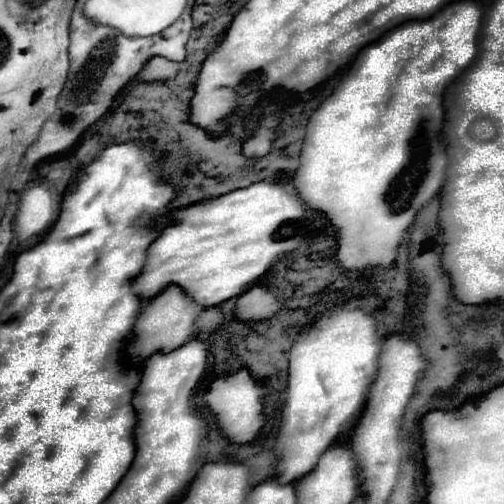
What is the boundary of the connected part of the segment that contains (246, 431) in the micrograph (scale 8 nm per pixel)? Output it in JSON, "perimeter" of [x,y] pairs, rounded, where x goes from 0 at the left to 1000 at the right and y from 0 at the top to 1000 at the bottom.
{"perimeter":[[[476,730],[464,742],[448,742],[448,746],[437,746],[437,750],[421,754],[401,786],[405,786],[413,817],[425,821],[429,841],[433,841],[440,865],[452,877],[460,877],[460,881],[500,881],[516,865],[516,857],[528,841],[524,794],[528,794],[532,782],[536,782],[532,758],[504,750],[492,730]]]}

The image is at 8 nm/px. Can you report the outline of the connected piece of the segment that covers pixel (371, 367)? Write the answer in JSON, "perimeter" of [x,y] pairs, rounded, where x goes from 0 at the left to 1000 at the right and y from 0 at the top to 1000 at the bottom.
{"perimeter":[[[698,599],[667,611],[651,631],[631,631],[591,667],[575,694],[567,798],[544,889],[556,960],[579,960],[623,933],[643,893],[667,877],[675,849],[726,798],[758,679],[746,663],[746,635]]]}

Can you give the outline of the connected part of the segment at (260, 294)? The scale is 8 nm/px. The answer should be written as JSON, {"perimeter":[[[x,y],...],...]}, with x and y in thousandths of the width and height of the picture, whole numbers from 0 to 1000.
{"perimeter":[[[504,563],[488,583],[472,587],[464,627],[480,639],[524,639],[544,631],[560,611],[560,595],[524,563]]]}

